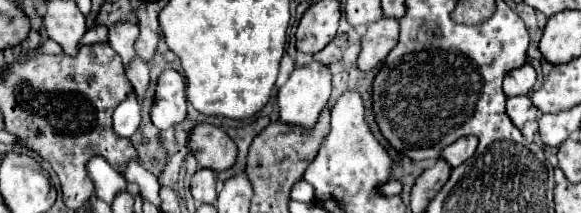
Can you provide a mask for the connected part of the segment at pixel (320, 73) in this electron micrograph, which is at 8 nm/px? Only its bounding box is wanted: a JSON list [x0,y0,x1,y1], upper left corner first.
[278,61,330,131]

